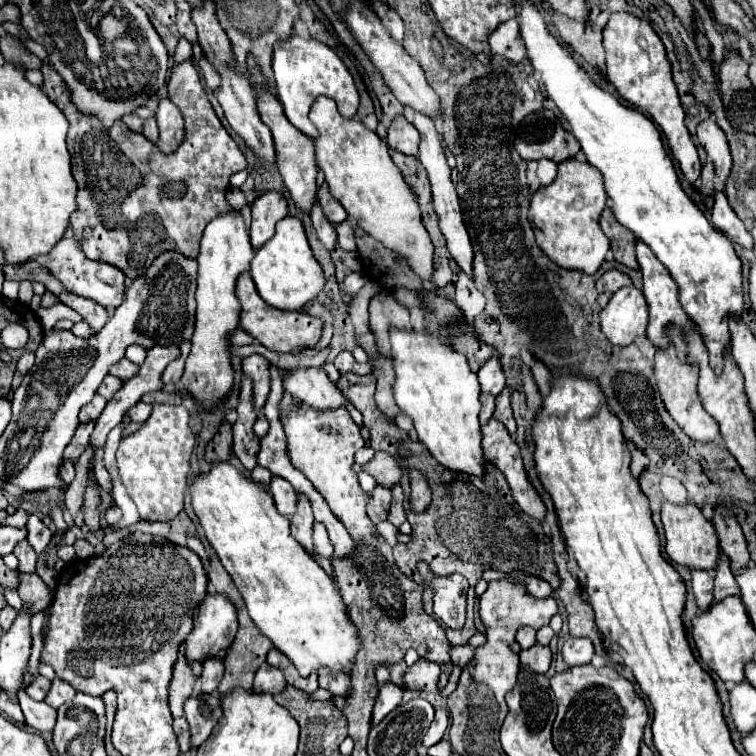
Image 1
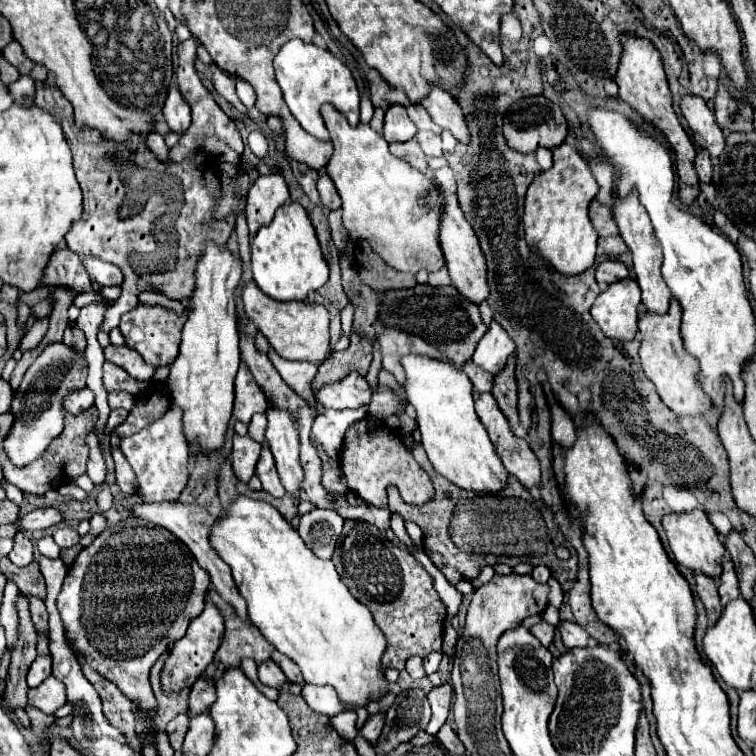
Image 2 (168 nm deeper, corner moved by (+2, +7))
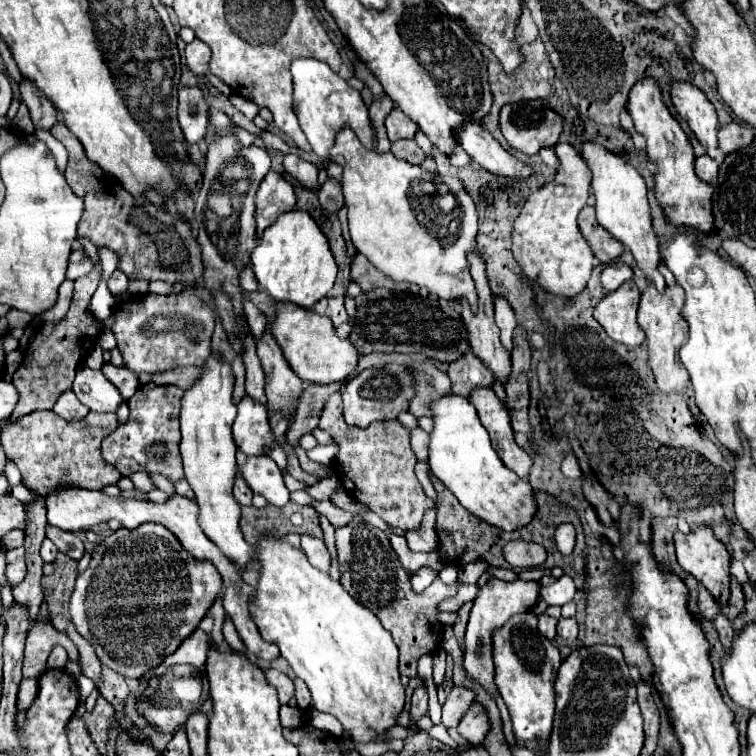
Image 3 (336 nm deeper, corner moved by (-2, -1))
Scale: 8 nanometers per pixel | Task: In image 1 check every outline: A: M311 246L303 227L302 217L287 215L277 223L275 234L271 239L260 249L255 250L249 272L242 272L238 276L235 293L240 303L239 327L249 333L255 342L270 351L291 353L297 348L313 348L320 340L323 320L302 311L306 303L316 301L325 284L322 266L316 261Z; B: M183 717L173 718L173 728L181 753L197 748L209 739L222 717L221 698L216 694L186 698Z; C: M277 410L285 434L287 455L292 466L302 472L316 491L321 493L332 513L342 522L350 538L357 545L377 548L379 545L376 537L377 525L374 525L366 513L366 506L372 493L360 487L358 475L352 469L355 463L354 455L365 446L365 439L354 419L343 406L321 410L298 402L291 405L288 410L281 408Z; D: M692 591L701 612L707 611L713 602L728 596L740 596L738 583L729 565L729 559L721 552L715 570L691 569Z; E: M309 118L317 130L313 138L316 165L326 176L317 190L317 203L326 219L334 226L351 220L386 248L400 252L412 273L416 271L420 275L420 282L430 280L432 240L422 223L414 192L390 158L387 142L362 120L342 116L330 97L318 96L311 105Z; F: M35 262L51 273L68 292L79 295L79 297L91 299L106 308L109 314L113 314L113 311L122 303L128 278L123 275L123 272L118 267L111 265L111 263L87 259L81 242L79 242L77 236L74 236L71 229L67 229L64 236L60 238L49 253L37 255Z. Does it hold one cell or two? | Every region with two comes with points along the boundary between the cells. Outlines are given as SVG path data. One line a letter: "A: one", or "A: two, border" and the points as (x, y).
A: two, border (249, 271), (255, 289), (271, 306), (286, 310), (299, 309), (301, 311)
B: two, border (185, 716), (189, 732), (191, 747)
C: one
D: two, border (715, 570), (712, 588), (713, 601)
E: two, border (324, 182), (328, 185), (328, 191), (345, 210), (348, 218)
F: one

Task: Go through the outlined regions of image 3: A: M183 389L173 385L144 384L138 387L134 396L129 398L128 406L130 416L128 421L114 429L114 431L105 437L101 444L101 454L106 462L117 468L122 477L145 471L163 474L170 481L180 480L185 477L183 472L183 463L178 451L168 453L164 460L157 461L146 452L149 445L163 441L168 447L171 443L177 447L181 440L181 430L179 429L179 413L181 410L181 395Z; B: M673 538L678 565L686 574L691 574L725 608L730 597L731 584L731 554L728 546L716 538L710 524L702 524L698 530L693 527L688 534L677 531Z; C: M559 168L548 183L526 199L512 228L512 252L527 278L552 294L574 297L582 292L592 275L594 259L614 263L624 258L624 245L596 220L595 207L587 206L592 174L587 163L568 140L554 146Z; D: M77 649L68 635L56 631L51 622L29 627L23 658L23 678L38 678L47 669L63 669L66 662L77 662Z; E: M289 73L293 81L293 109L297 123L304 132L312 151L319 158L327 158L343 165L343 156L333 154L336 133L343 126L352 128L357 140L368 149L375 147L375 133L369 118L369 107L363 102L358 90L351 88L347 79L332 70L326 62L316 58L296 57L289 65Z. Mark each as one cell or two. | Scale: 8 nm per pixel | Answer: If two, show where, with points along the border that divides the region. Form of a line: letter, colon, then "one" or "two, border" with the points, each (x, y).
A: one
B: one
C: two, border (586, 204), (577, 215), (576, 220), (581, 235), (595, 257)
D: two, border (69, 660), (63, 647), (56, 645), (44, 663), (46, 669)
E: one

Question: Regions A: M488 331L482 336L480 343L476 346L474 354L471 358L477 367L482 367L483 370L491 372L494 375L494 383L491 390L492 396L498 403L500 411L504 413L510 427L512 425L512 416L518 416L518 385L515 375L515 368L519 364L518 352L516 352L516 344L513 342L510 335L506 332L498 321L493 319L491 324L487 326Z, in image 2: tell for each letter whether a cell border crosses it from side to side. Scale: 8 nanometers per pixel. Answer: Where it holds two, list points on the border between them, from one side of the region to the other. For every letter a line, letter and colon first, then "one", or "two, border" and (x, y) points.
A: two, border (516, 352), (507, 359), (506, 363), (494, 375)

